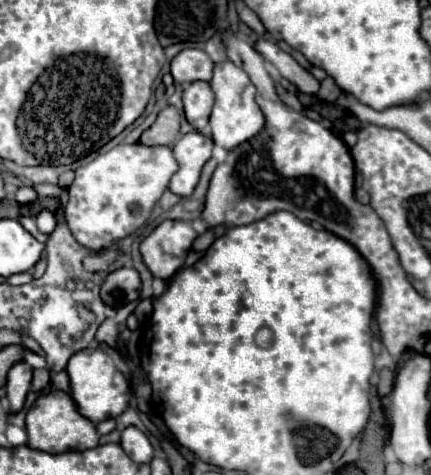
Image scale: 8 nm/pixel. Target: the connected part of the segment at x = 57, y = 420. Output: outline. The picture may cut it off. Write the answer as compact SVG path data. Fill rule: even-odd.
M54 389L50 393L40 395L26 415L26 431L28 431L28 447L40 449L46 453L64 453L64 451L84 451L98 445L96 425L80 415L70 393Z

